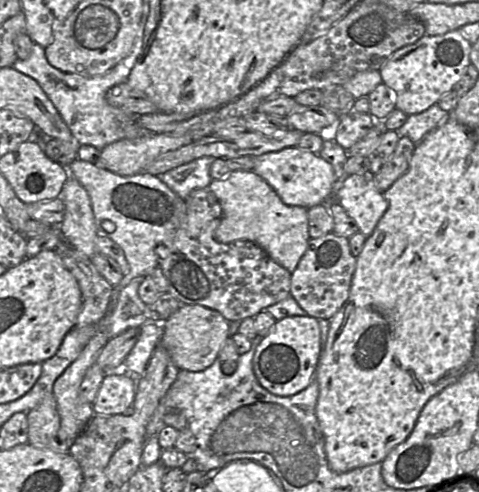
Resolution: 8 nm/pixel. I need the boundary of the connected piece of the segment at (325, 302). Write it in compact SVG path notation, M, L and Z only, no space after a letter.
M334 232L310 238L307 250L291 274L291 296L308 316L330 320L348 299L356 262L347 238Z

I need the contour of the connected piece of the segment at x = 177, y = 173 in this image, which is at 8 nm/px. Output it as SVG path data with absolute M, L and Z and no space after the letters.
M204 156L157 175L180 198L185 199L191 191L206 188L212 182L210 167L215 158Z

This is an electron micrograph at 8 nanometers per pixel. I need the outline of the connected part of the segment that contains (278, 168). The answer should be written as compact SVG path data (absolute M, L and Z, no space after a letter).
M287 147L277 152L254 156L253 171L262 177L277 193L283 203L307 209L325 203L339 184L332 165L319 154Z

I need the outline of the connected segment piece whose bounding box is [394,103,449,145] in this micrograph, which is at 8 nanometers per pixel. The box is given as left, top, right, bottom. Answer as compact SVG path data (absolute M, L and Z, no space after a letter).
M436 103L421 113L409 115L406 122L394 131L397 132L399 138L408 137L417 145L448 117L449 113L442 110Z

